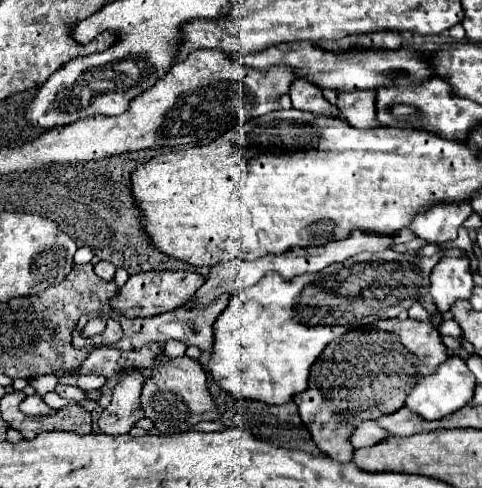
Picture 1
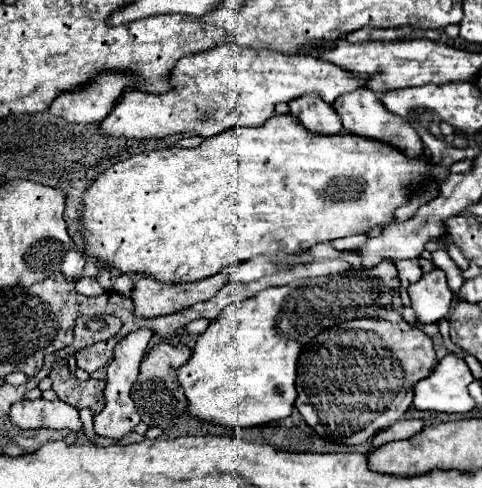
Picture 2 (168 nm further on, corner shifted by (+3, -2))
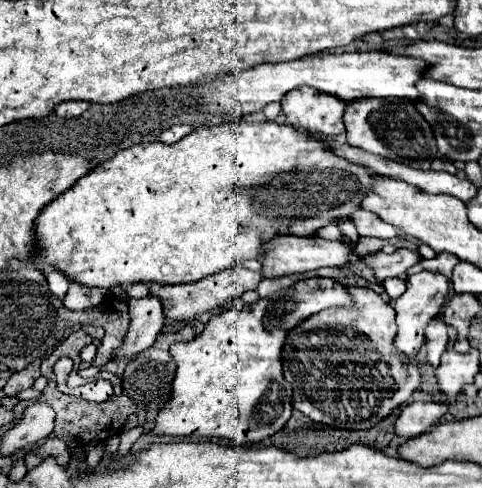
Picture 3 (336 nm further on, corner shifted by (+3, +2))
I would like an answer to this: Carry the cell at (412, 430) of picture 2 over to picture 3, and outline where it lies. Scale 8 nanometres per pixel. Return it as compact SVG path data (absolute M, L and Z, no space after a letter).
M407 404L395 422L397 434L403 438L415 438L423 432L429 432L445 414L445 404Z

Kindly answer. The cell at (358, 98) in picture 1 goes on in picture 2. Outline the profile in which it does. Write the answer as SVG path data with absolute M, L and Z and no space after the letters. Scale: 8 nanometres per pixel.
M359 88L357 92L347 92L345 96L339 96L333 104L335 112L339 114L341 122L343 122L343 128L349 130L351 134L357 134L357 136L365 136L365 138L375 138L375 140L381 140L381 142L387 142L399 150L403 150L405 154L409 156L419 156L425 152L417 132L413 132L413 126L405 120L401 120L399 116L387 112L379 100L379 96L375 92L371 92L369 88Z

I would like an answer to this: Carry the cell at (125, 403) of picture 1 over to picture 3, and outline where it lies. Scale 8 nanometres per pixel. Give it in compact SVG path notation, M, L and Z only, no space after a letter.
M113 286L110 292L115 297L123 298L127 300L129 306L129 316L131 316L131 326L129 326L129 332L125 336L125 342L123 346L117 350L115 354L115 360L131 360L133 356L137 356L141 350L147 350L157 334L161 332L163 324L165 324L165 316L163 316L163 304L157 296L149 296L149 298L137 298L127 297L125 291L122 291L120 286Z

